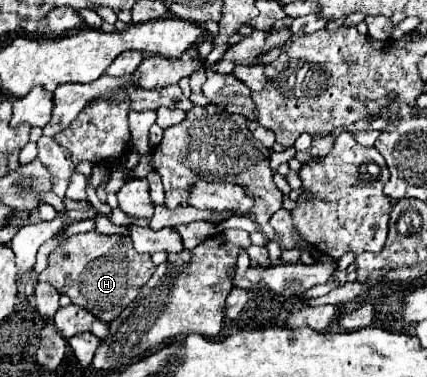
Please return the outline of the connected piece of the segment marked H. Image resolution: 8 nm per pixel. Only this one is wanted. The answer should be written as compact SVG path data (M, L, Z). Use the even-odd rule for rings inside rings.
M96 231L78 233L68 237L48 255L48 267L40 273L38 281L52 283L58 293L68 295L74 305L88 309L102 321L114 321L122 309L132 303L156 271L150 255L136 253L130 237L124 235L102 235Z

